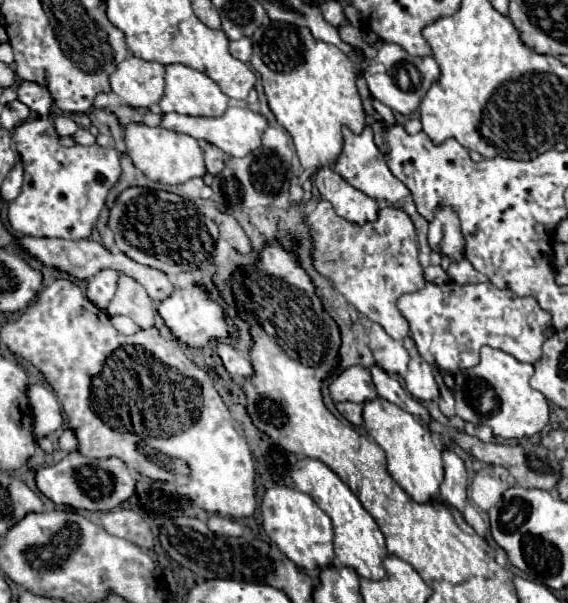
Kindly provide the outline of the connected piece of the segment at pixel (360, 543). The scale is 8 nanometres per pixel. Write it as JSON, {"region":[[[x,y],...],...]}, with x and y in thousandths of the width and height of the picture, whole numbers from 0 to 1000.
{"region":[[[526,760],[523,769],[516,773],[512,793],[519,799],[519,809],[526,816],[544,819],[555,836],[583,859],[586,866],[586,882],[590,882],[590,922],[593,935],[611,939],[625,945],[632,955],[650,959],[650,962],[671,962],[681,949],[674,942],[674,929],[681,922],[678,909],[678,892],[657,862],[657,856],[639,842],[632,826],[618,816],[618,809],[565,763],[555,760]]]}

